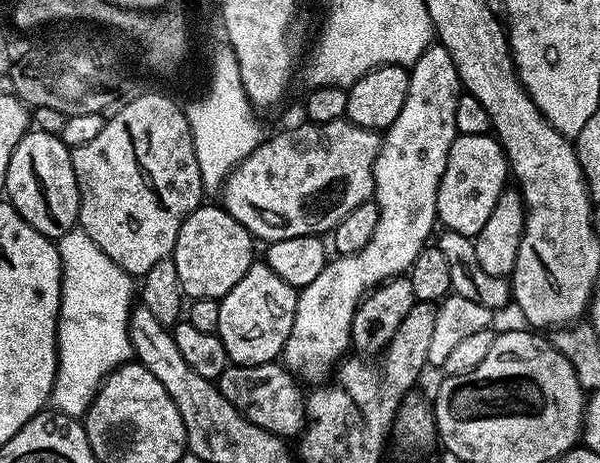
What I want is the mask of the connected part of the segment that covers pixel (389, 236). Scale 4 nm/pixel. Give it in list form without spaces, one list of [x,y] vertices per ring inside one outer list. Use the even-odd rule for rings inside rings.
[[[438,43],[428,44],[426,51],[413,63],[410,70],[411,82],[405,103],[397,119],[385,130],[381,137],[379,154],[375,160],[375,191],[373,200],[379,208],[377,225],[369,243],[356,253],[336,256],[328,260],[326,267],[304,289],[298,290],[297,315],[293,315],[293,331],[289,331],[289,339],[281,354],[282,364],[286,365],[296,378],[304,382],[323,383],[336,372],[337,366],[348,356],[352,348],[351,328],[353,315],[359,302],[368,292],[384,281],[406,274],[410,270],[413,259],[417,259],[424,245],[428,244],[431,228],[437,225],[437,191],[439,180],[445,171],[445,163],[449,155],[449,147],[455,142],[455,98],[460,96],[461,86],[457,67],[453,67],[453,59],[449,51]]]

